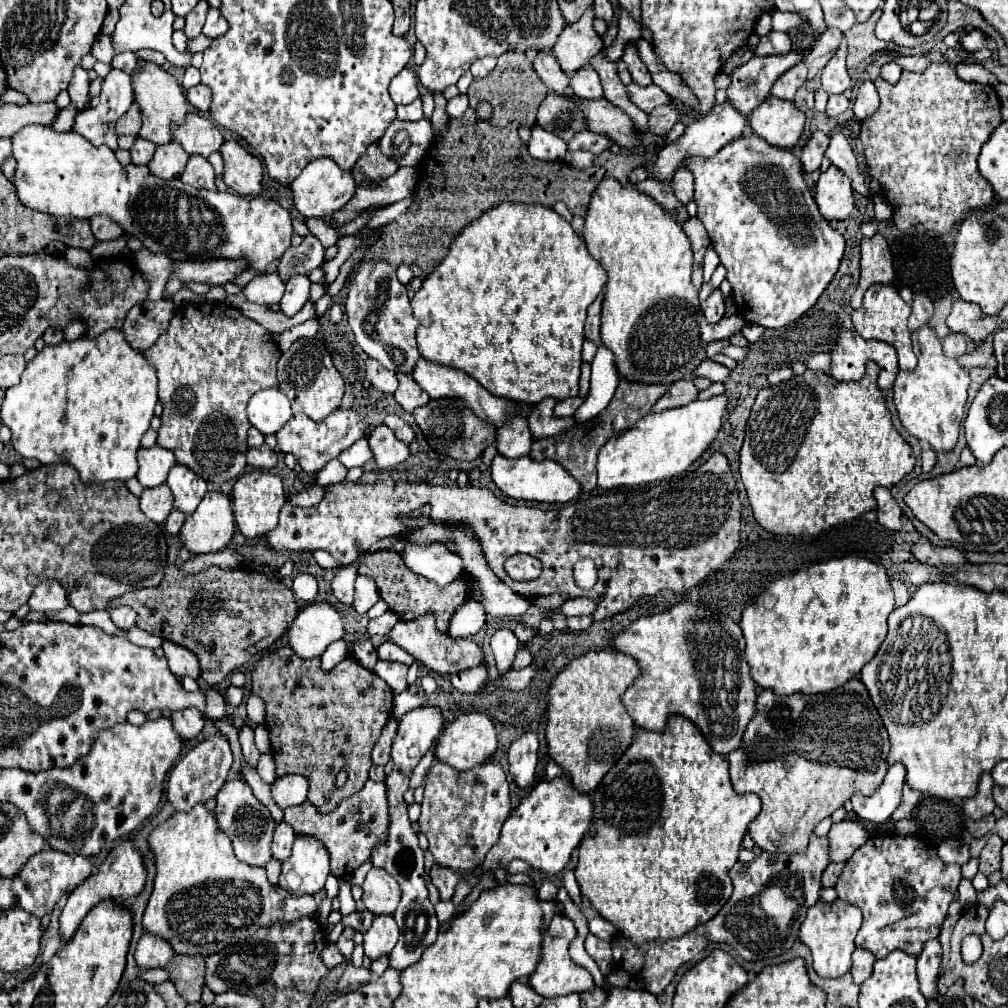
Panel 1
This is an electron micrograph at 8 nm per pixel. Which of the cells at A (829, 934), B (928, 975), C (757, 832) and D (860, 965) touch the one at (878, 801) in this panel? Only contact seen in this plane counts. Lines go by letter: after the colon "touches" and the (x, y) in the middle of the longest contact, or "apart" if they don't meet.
A: apart
B: apart
C: touches (875, 790)
D: apart

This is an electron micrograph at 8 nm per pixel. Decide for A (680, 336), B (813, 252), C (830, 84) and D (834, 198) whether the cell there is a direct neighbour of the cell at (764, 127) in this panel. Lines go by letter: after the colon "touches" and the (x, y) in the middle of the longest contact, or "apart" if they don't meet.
A: apart
B: touches (771, 144)
C: apart
D: apart

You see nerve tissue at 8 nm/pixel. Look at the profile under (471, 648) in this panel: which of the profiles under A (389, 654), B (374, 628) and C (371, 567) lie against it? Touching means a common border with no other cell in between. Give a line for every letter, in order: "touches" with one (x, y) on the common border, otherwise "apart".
A: touches (402, 649)
B: touches (392, 628)
C: touches (425, 616)

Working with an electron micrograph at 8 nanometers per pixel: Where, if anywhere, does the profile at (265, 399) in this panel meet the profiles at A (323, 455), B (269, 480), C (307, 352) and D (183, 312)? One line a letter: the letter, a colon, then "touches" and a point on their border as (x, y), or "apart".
A: touches (284, 425)
B: apart
C: touches (286, 398)
D: touches (250, 398)

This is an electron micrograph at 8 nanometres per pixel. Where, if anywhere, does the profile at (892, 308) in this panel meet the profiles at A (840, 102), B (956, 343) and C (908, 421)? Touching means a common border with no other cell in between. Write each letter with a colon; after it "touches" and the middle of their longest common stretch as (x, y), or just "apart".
A: apart
B: apart
C: touches (914, 354)

